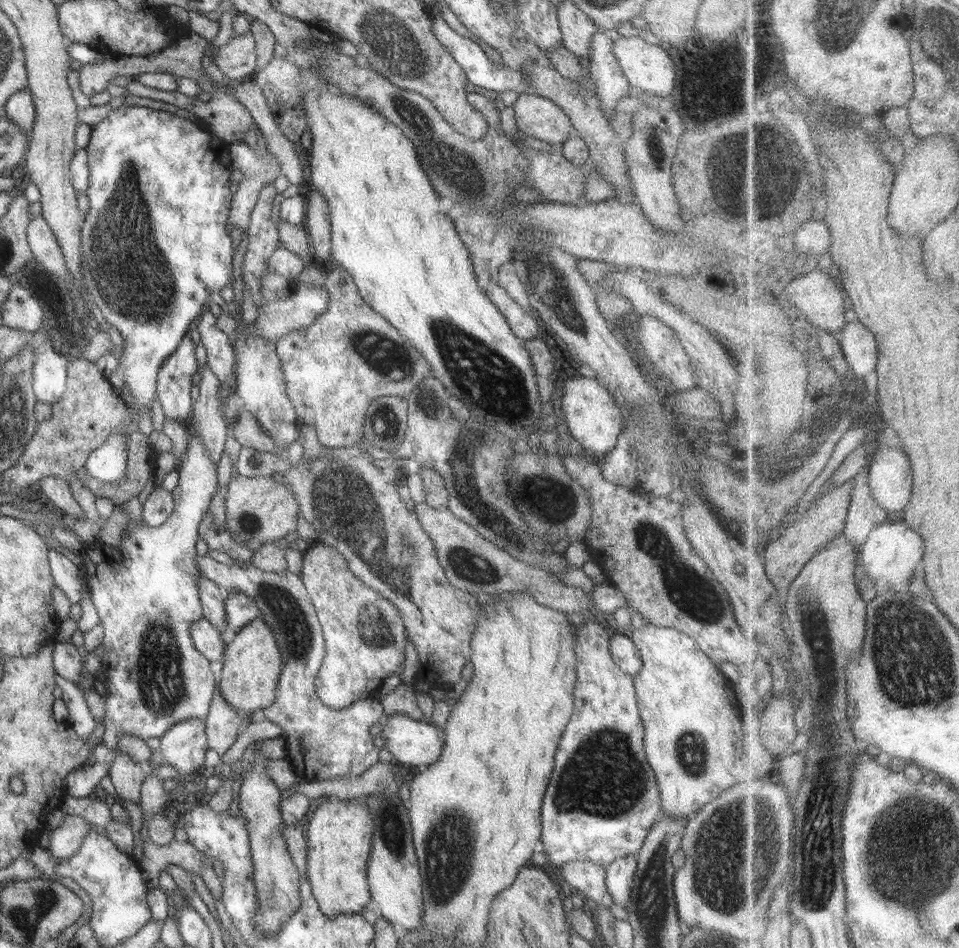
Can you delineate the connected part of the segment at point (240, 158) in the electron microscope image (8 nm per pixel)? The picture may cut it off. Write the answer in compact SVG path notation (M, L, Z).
M244 143L230 144L229 153L233 162L232 169L240 169L245 177L238 183L238 190L231 195L227 222L247 234L260 190L280 175L279 160L270 152L256 154Z

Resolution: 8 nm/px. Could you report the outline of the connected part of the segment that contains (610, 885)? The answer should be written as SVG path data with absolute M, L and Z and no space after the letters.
M629 854L620 860L615 860L605 869L607 891L614 897L614 904L623 909L626 909L626 903L632 892L637 857L636 854Z

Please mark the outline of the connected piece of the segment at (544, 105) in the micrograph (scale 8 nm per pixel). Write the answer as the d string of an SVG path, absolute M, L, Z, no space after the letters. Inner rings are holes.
M522 92L512 105L519 130L552 146L569 139L570 117L555 102L540 95Z

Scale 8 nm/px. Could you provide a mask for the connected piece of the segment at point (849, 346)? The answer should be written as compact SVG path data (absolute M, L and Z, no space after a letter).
M861 320L849 323L840 333L836 334L847 359L853 366L854 375L866 378L874 370L878 370L881 360L881 347L877 334L869 326L862 324Z

